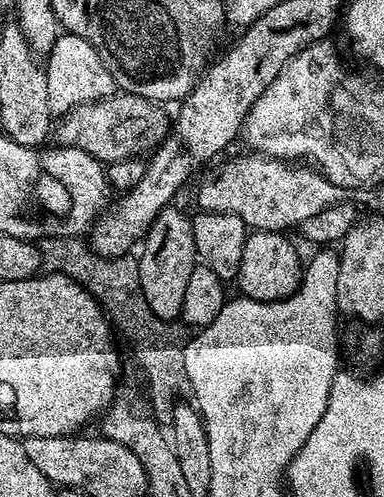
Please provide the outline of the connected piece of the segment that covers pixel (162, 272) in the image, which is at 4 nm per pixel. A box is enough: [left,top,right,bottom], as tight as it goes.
[137,207,197,323]

